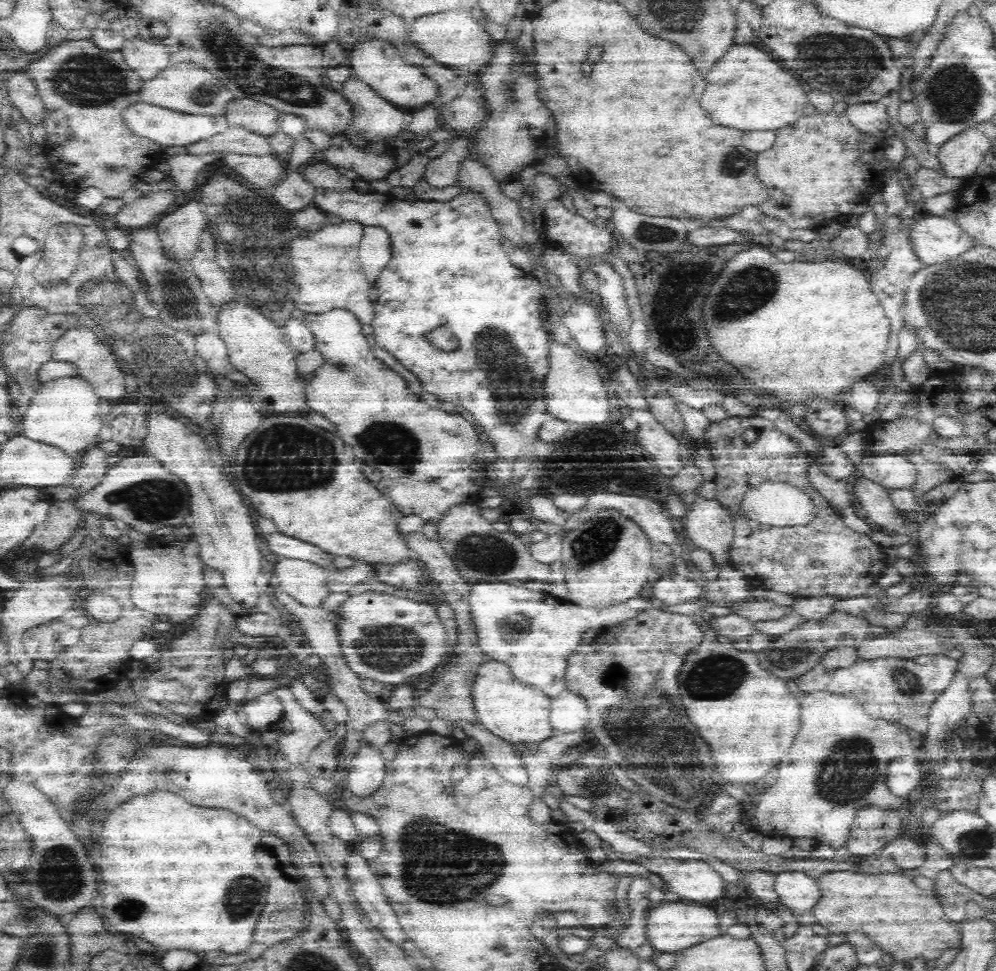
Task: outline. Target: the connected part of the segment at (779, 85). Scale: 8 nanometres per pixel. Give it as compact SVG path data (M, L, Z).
M754 44L732 46L730 52L706 74L706 80L708 84L700 104L716 126L738 130L778 130L802 118L808 104L800 82Z

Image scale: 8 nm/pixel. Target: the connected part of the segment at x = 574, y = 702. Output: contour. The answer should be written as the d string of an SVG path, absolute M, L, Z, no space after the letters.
M564 690L550 700L550 724L562 734L576 733L585 730L588 705L578 695Z

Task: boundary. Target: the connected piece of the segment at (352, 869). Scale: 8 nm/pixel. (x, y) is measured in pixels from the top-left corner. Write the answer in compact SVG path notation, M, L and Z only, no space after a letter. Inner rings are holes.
M356 845L352 847L348 860L348 877L354 898L368 915L370 924L392 945L402 949L407 941L407 934L385 895L380 878L370 871L368 861L359 853Z

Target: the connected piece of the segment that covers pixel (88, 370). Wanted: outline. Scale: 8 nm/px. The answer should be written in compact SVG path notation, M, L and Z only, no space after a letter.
M82 326L68 329L68 332L54 343L52 358L58 362L74 365L74 372L78 372L76 376L88 380L102 402L108 402L112 406L126 396L125 372L118 366L110 349L92 331Z

